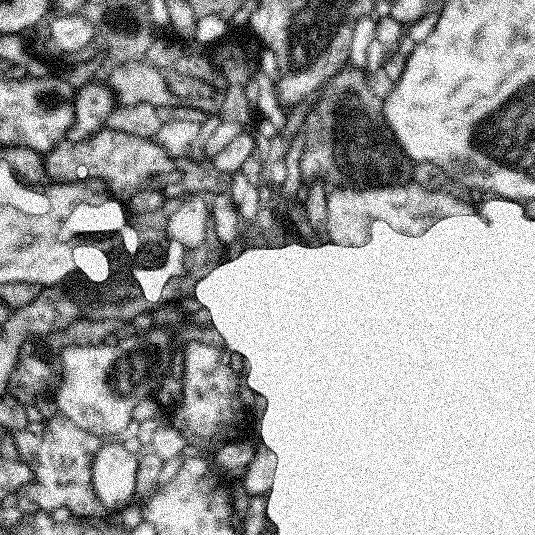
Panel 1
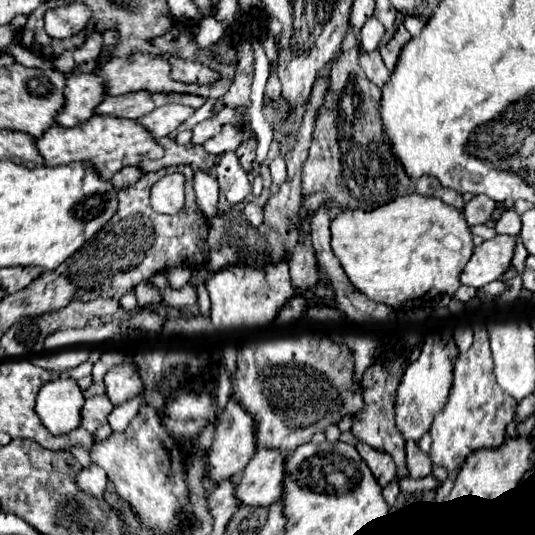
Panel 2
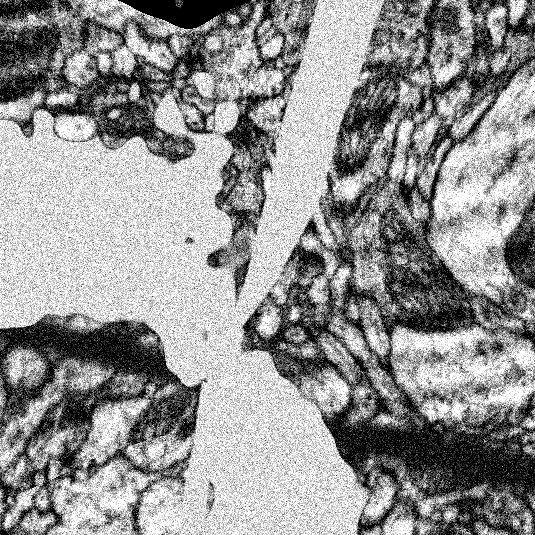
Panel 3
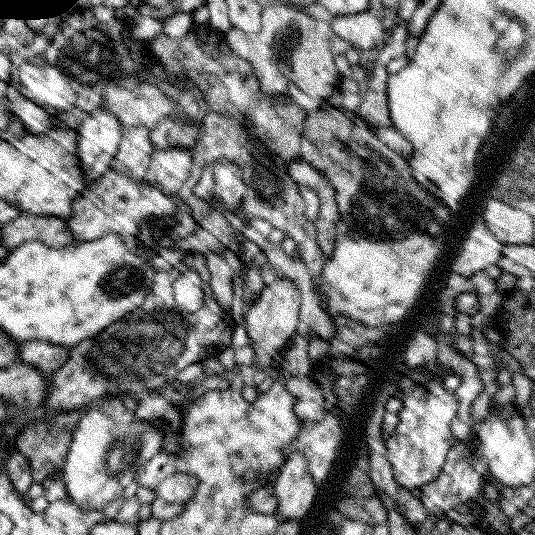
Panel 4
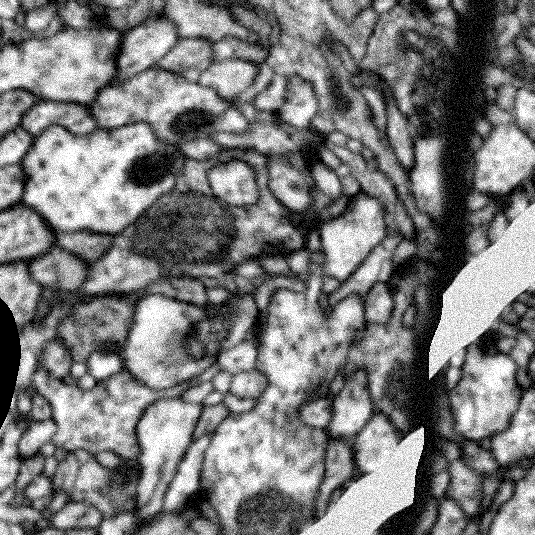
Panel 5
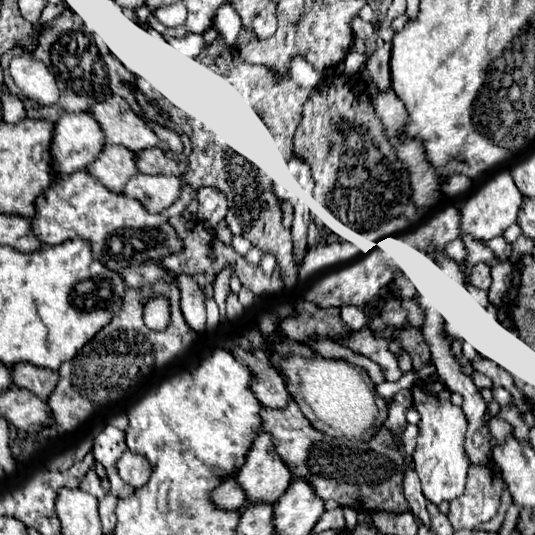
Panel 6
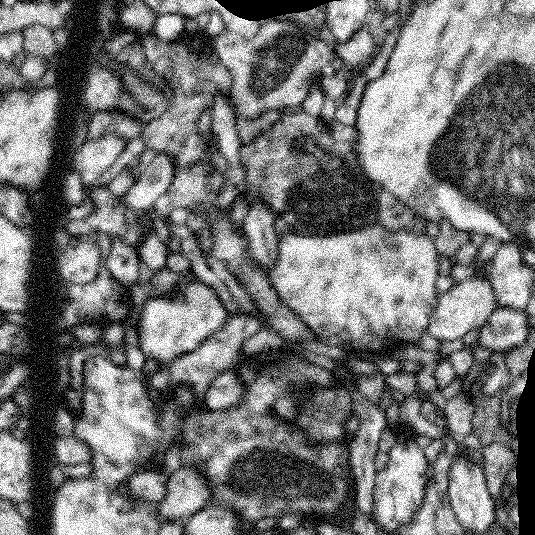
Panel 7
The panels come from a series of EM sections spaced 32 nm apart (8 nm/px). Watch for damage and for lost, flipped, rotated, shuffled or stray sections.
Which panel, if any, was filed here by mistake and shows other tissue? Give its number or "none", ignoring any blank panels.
none

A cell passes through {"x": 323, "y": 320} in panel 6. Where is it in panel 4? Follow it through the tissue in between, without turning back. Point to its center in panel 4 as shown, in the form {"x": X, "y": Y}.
{"x": 348, "y": 337}

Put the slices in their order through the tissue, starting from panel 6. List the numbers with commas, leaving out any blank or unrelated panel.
6, 4, 5, 7, 3, 1, 2

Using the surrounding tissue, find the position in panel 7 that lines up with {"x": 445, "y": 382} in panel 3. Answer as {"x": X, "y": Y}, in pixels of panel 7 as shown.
{"x": 340, "y": 291}

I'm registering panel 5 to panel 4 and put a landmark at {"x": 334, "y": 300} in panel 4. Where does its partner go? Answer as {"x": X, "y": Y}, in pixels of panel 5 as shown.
{"x": 419, "y": 204}

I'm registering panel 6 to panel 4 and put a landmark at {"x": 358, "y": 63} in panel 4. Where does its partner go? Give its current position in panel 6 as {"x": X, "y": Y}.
{"x": 368, "y": 18}

